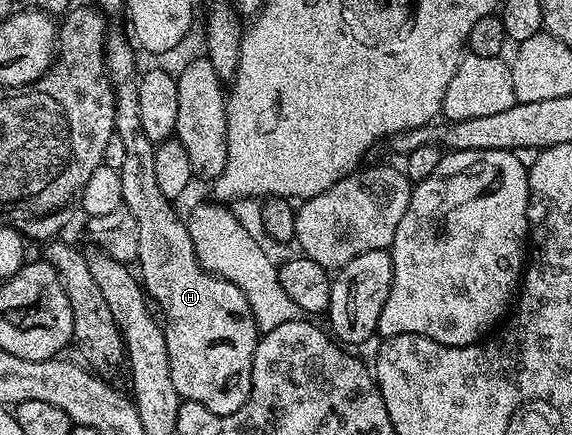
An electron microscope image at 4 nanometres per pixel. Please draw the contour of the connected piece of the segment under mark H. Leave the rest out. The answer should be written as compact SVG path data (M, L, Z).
M114 31L106 34L106 72L114 84L114 132L124 142L124 167L117 169L123 187L123 206L136 219L136 232L140 234L137 264L140 269L140 284L148 294L149 300L156 303L160 310L161 320L166 330L168 343L168 363L172 367L172 383L176 391L187 401L195 401L216 415L235 413L250 397L252 383L252 363L254 352L258 346L260 330L250 310L248 299L240 287L231 281L225 281L214 273L202 268L196 255L196 247L192 243L190 226L185 220L178 218L173 209L171 198L160 191L156 179L155 142L148 139L144 131L144 123L140 119L140 99L138 83L134 73L135 46L122 33Z

